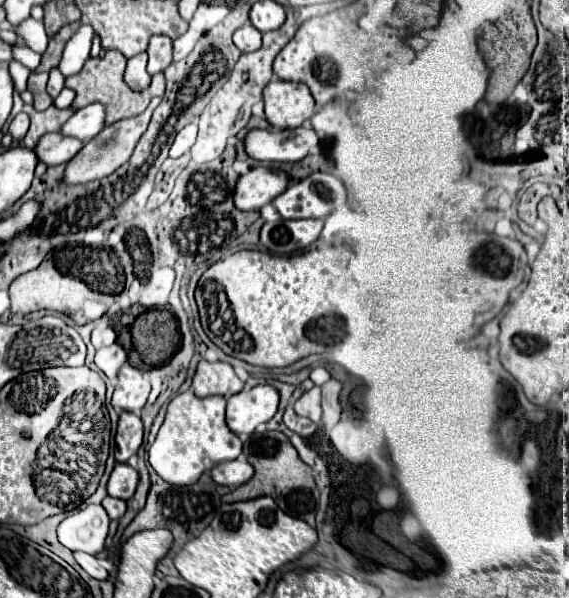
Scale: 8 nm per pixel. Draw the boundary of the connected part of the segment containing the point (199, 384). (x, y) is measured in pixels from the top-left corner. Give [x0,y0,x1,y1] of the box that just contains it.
[191,361,243,397]

